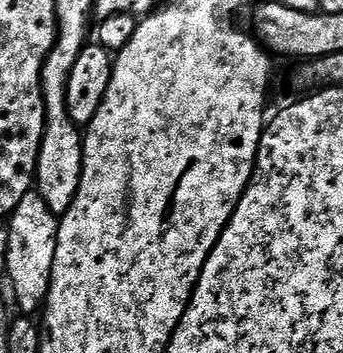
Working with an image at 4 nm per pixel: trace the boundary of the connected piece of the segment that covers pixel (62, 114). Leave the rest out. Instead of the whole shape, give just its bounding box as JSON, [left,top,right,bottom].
[35,67,83,217]

